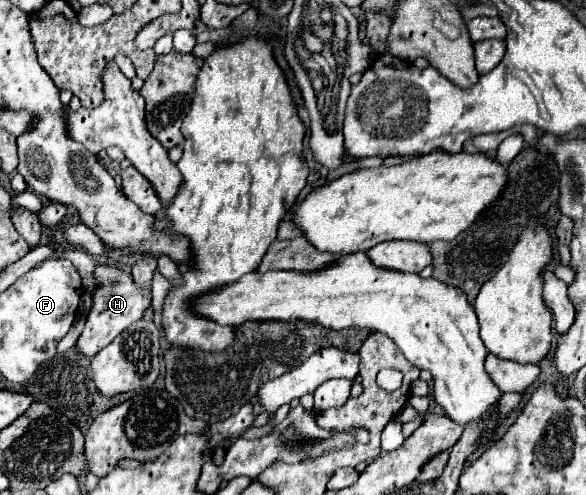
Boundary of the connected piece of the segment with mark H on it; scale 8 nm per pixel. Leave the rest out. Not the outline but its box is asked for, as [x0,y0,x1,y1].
[76,265,152,357]

